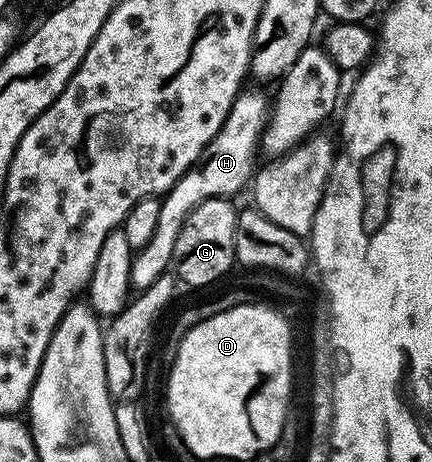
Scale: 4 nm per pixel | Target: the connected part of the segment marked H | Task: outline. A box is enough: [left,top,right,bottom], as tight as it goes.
[131,87,268,290]

